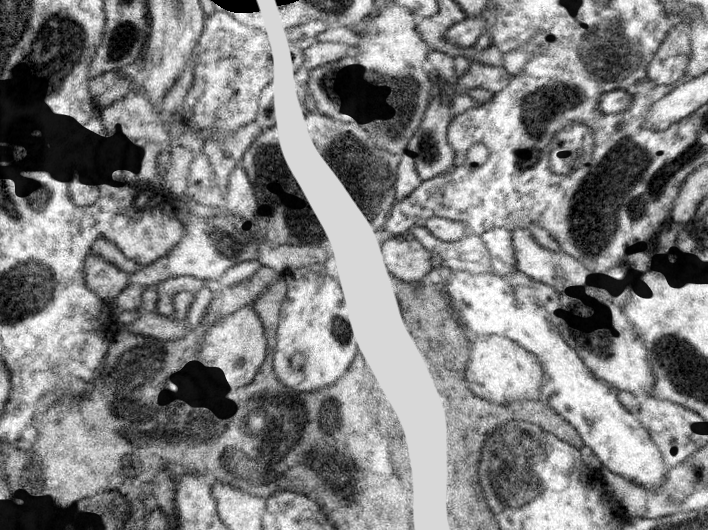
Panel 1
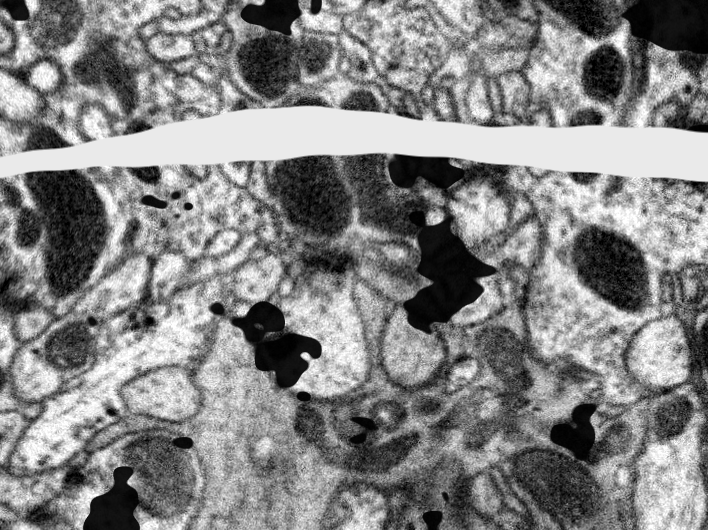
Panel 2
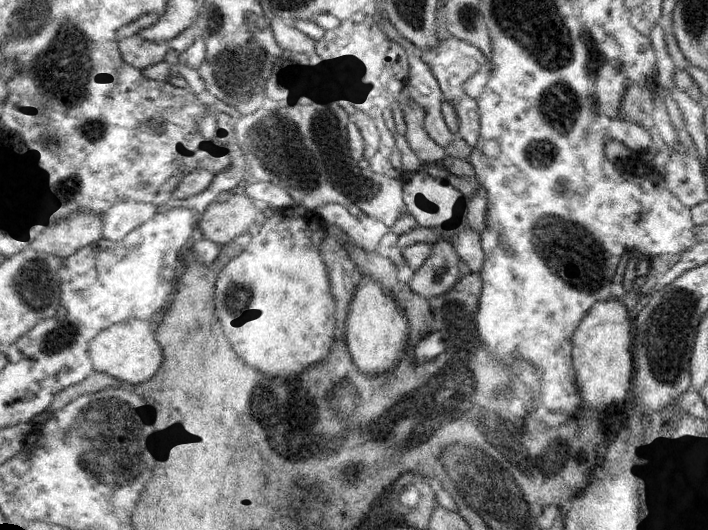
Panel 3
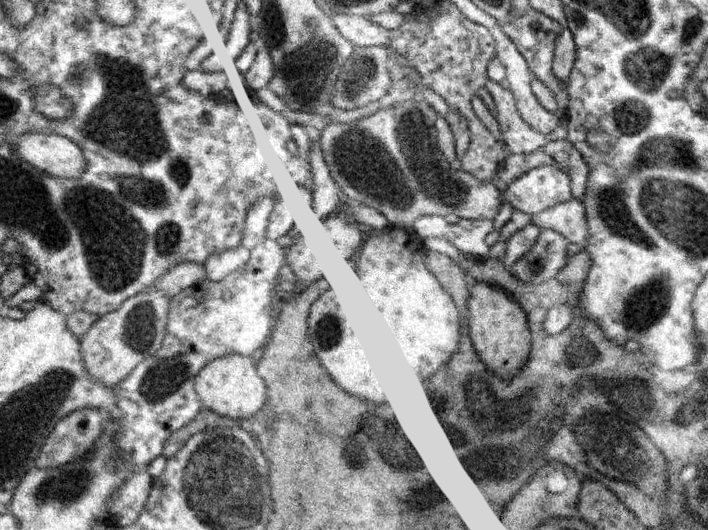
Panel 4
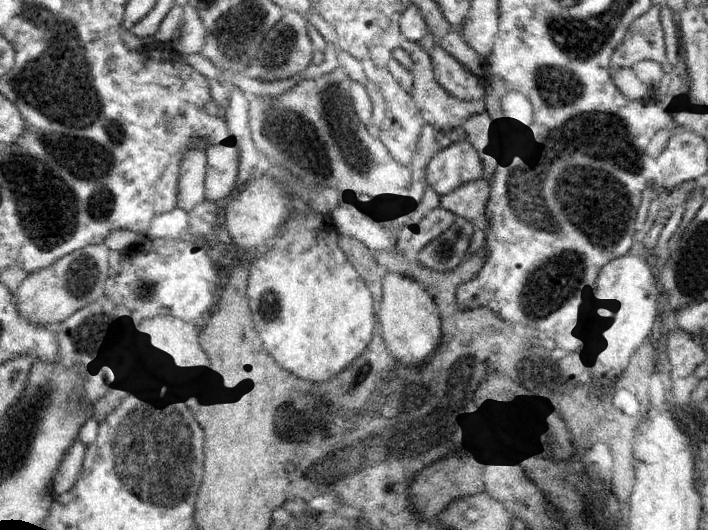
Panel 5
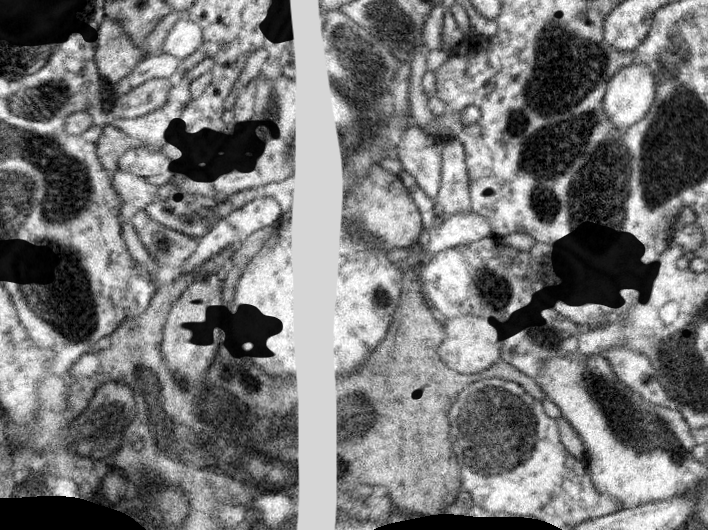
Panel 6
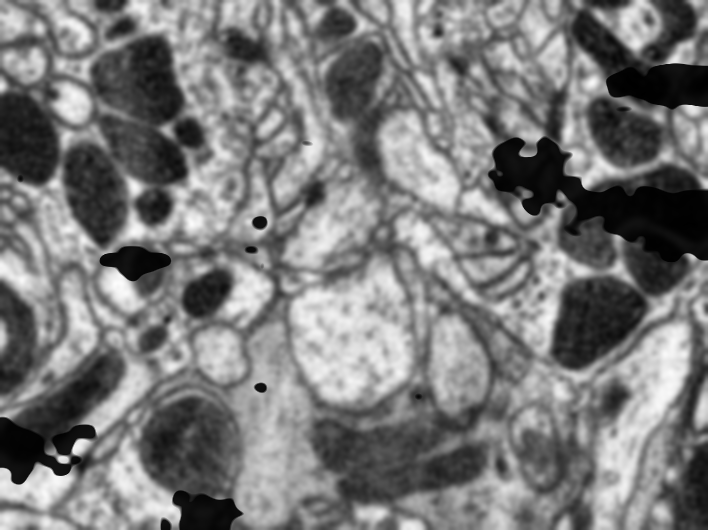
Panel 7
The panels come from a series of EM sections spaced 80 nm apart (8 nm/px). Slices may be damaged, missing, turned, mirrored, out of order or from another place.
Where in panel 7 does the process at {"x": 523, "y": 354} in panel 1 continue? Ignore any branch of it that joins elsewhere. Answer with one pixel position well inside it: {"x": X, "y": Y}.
{"x": 218, "y": 354}

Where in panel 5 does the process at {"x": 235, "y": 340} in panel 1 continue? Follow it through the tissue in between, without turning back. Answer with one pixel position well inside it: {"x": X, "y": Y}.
{"x": 411, "y": 324}

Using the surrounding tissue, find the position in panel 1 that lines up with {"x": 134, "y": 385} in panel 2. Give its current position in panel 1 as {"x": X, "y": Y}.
{"x": 523, "y": 359}

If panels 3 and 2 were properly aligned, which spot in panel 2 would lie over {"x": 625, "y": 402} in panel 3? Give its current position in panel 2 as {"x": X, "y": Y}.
{"x": 683, "y": 393}

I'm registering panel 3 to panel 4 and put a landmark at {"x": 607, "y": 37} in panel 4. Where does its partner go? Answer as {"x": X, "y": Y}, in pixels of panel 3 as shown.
{"x": 527, "y": 65}

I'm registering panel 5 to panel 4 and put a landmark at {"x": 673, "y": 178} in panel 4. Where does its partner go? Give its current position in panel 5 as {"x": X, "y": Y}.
{"x": 588, "y": 162}

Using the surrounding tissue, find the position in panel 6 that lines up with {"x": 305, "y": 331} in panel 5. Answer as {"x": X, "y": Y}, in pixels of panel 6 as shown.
{"x": 341, "y": 316}

